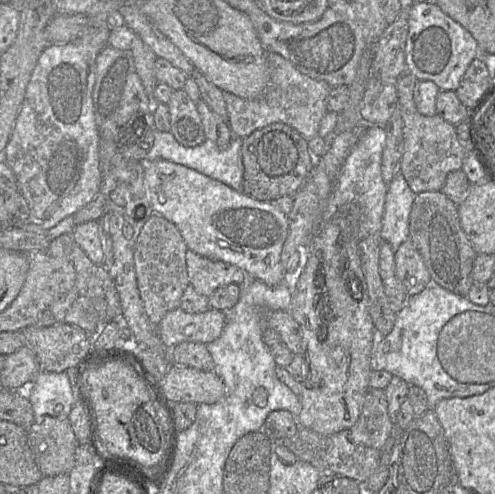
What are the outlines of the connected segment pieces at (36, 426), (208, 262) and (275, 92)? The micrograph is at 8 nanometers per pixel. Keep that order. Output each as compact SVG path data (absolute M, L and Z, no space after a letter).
M45 416L41 422L34 421L26 429L26 434L28 445L42 476L69 474L74 466L75 451L79 443L68 418Z
M187 249L185 259L189 284L206 297L219 287L231 283L242 285L248 278L238 266L199 255L191 249Z
M267 52L269 81L262 93L253 99L244 99L223 91L227 107L227 123L232 133L245 138L252 132L273 123L284 123L298 131L307 140L318 136L320 123L328 112L326 98L331 86L301 73L289 60L275 52Z

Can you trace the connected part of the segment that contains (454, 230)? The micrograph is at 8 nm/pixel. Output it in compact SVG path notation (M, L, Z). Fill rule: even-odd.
M441 191L417 194L410 212L409 238L421 255L431 279L444 289L459 296L467 297L467 294L474 283L472 270L477 253L460 224L458 206Z

